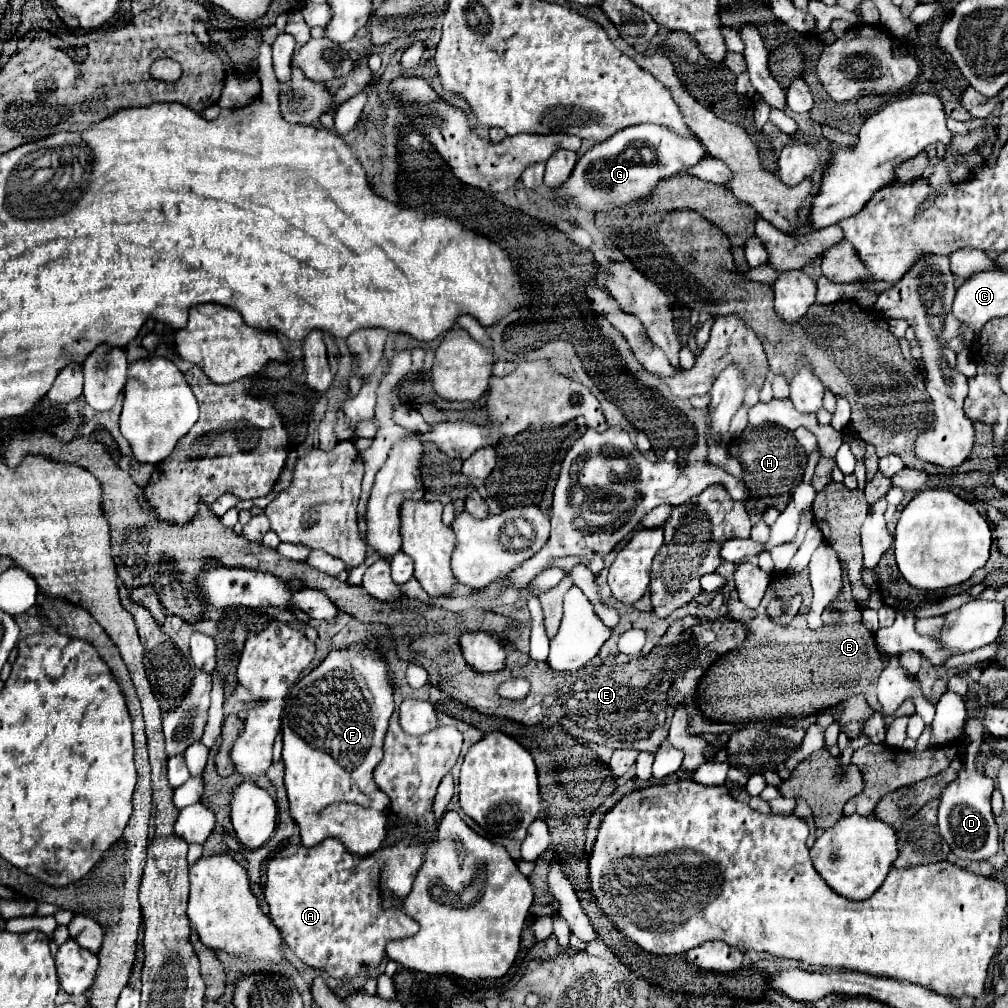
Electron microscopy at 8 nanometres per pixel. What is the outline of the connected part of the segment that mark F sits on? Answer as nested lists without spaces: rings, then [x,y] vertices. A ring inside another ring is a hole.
[[[372,640],[368,644],[364,644],[364,648],[354,650],[354,648],[342,648],[342,650],[334,650],[328,654],[328,658],[314,668],[310,674],[302,676],[288,694],[286,706],[284,706],[284,716],[282,716],[282,734],[284,734],[284,750],[282,750],[282,760],[284,760],[284,786],[288,792],[288,800],[290,800],[290,816],[296,820],[298,828],[300,828],[300,836],[302,836],[302,844],[304,846],[316,846],[320,844],[324,838],[340,838],[344,842],[344,846],[348,848],[348,852],[360,854],[360,856],[368,856],[372,852],[376,852],[376,848],[380,848],[384,836],[386,836],[386,806],[390,804],[388,796],[384,792],[380,792],[380,788],[376,786],[372,772],[378,766],[378,762],[382,760],[382,744],[384,744],[384,734],[388,730],[388,720],[394,712],[394,688],[388,680],[388,664],[382,660],[382,656],[378,654],[378,642]]]

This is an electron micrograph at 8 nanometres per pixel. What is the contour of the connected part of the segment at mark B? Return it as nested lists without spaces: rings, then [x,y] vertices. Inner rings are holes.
[[[808,567],[796,575],[774,577],[756,610],[746,608],[740,602],[736,590],[730,592],[728,616],[732,620],[740,620],[746,626],[748,636],[744,646],[724,654],[700,680],[694,700],[704,718],[722,724],[801,718],[836,706],[854,694],[866,694],[868,704],[880,712],[876,682],[884,666],[874,644],[874,634],[862,626],[862,610],[853,599],[850,580],[844,567],[842,579],[842,594],[834,602],[834,607],[841,610],[842,618],[835,625],[829,622],[818,631],[810,630],[807,624],[813,596]],[[798,594],[802,597],[802,606],[790,624],[778,626],[766,616],[766,606],[771,600]]]

